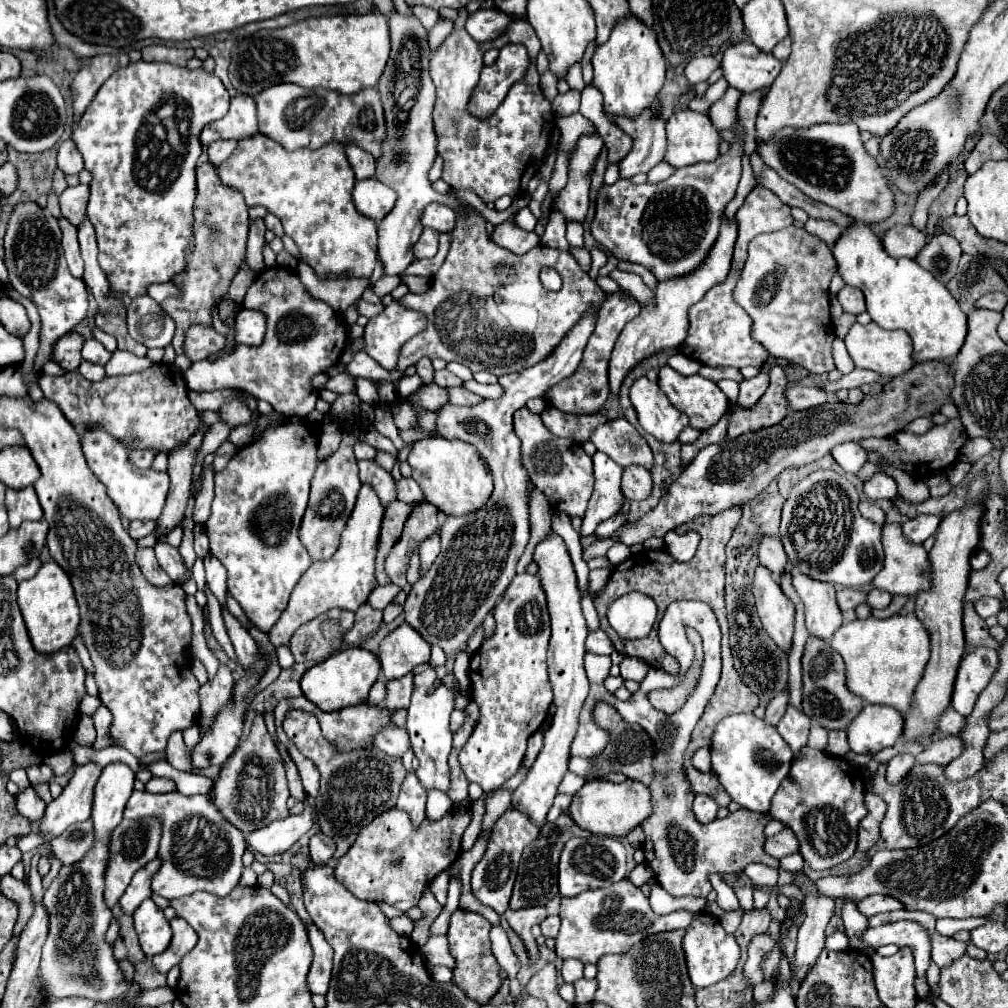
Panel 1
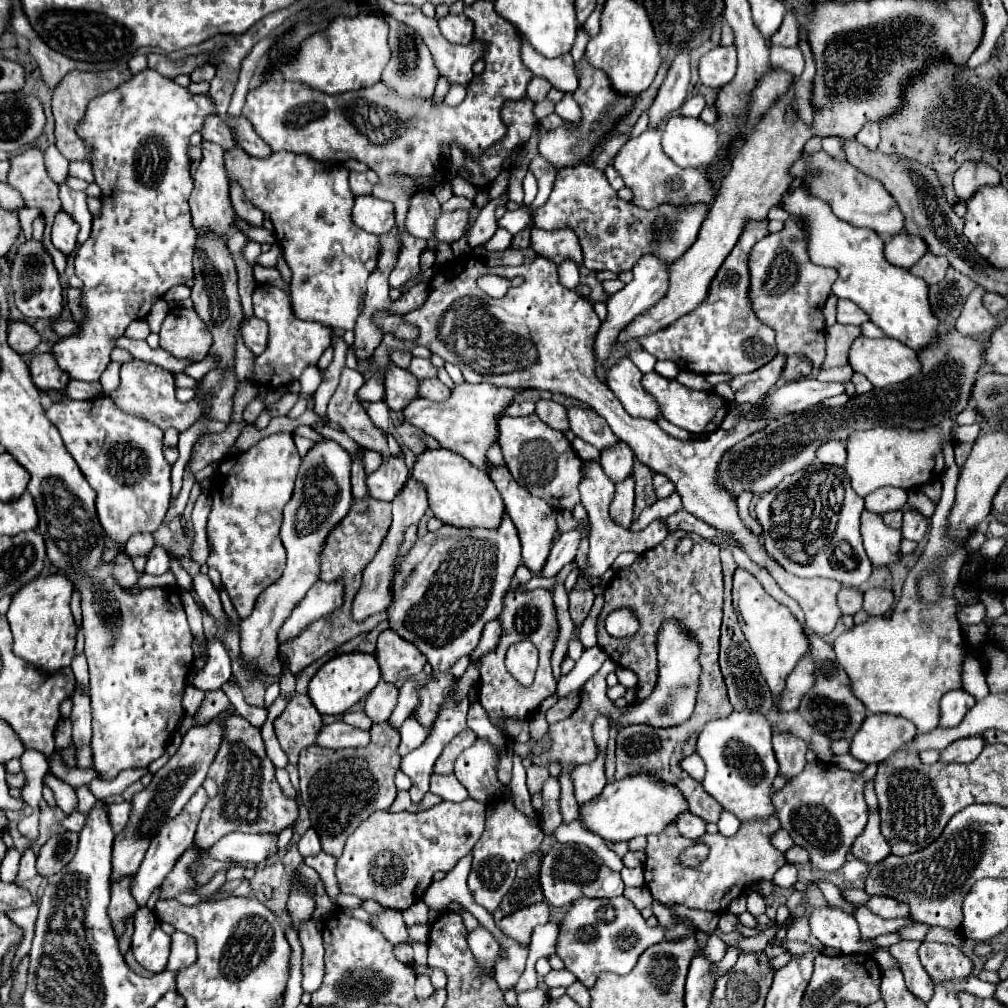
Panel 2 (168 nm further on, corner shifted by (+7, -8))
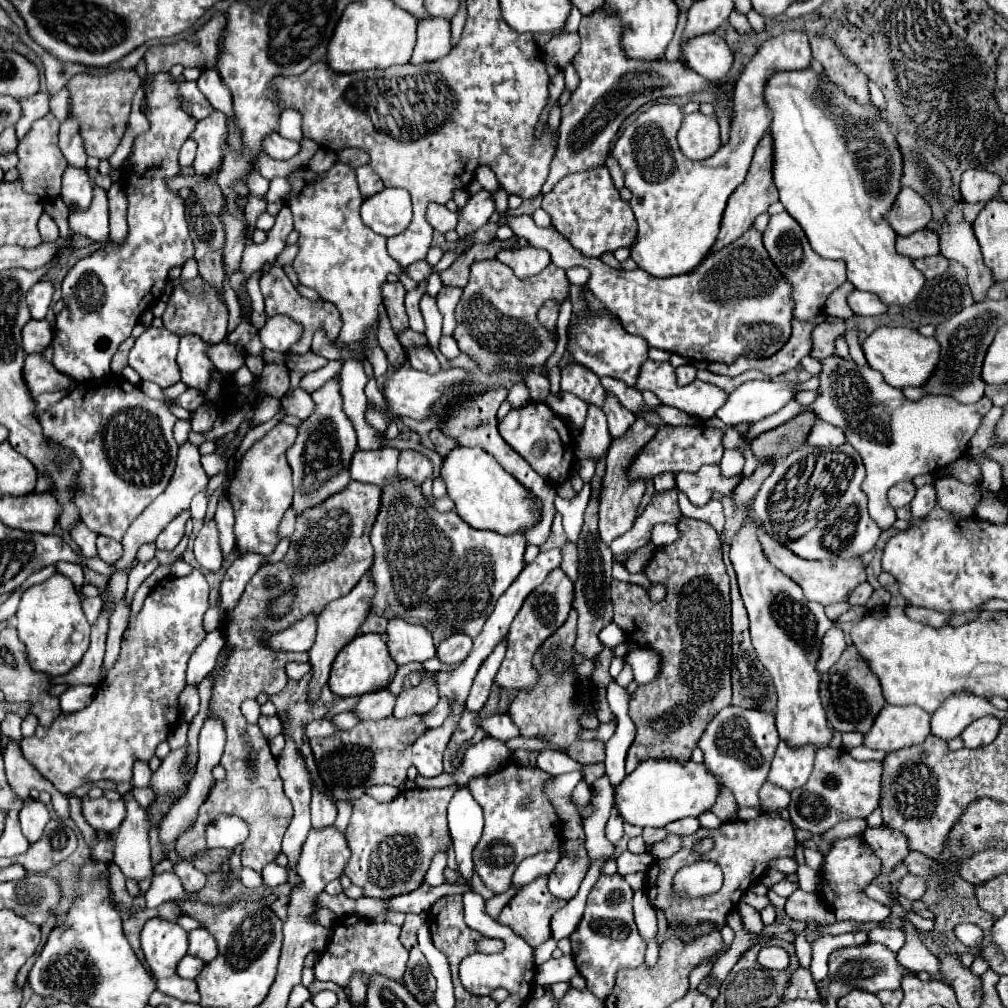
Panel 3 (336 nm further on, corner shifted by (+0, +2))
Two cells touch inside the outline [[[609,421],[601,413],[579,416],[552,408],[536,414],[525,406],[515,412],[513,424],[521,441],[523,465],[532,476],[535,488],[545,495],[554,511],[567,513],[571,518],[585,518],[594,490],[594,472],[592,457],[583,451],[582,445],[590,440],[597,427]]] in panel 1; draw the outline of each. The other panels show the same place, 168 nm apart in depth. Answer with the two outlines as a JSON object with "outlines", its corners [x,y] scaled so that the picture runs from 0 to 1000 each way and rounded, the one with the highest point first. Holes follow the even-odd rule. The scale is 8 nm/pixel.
{"outlines":[[[[523,403],[510,411],[510,427],[517,438],[519,461],[528,472],[531,484],[541,491],[550,507],[563,509],[564,513],[580,514],[580,508],[589,486],[588,456],[578,447],[577,441],[564,435],[546,430],[536,411],[528,410]]],[[[542,405],[536,410],[536,413],[541,424],[550,433],[564,435],[574,441],[582,439],[592,424],[605,418],[596,410],[574,413],[559,410],[555,406],[548,405]]]]}

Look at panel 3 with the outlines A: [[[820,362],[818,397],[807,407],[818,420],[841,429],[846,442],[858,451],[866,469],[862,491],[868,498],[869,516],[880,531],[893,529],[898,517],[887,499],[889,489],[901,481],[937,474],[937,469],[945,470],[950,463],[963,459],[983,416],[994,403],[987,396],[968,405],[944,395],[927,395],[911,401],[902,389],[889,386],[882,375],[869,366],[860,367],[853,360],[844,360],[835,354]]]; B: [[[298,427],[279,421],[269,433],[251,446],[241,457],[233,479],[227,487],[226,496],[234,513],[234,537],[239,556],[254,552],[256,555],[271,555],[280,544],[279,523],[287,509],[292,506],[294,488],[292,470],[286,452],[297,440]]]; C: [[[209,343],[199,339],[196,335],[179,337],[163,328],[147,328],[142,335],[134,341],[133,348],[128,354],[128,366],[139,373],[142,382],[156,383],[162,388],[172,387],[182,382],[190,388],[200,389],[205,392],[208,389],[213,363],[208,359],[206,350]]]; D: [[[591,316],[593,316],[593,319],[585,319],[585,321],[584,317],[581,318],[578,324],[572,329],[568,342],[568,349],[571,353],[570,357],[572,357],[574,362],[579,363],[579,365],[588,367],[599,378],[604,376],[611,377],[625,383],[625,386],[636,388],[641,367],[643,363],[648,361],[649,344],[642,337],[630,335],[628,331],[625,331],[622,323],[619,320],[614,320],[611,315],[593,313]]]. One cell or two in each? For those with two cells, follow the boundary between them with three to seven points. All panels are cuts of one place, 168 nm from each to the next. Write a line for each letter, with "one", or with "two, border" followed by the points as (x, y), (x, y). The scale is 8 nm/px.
A: one
B: one
C: two, border (180, 338), (175, 359), (181, 381)
D: one

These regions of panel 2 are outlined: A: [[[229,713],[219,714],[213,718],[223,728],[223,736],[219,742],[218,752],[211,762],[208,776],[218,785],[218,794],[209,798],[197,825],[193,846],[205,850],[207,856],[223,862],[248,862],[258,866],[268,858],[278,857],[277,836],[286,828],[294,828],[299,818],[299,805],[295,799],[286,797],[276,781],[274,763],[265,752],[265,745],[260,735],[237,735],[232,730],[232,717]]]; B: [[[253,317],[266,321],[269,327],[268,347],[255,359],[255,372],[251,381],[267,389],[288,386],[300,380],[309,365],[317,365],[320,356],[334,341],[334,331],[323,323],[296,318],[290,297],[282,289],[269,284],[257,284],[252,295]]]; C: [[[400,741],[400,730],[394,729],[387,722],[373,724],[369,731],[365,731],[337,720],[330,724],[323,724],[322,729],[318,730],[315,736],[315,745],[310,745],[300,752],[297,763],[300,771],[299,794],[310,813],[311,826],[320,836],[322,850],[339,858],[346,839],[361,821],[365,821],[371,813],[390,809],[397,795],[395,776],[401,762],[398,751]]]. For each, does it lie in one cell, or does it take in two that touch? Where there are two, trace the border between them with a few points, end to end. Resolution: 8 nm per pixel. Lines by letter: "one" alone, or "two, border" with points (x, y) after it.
A: two, border (276, 836), (266, 833), (232, 831), (227, 832), (205, 850)
B: one
C: two, border (369, 731), (369, 740), (364, 745), (357, 747), (321, 748), (315, 745)

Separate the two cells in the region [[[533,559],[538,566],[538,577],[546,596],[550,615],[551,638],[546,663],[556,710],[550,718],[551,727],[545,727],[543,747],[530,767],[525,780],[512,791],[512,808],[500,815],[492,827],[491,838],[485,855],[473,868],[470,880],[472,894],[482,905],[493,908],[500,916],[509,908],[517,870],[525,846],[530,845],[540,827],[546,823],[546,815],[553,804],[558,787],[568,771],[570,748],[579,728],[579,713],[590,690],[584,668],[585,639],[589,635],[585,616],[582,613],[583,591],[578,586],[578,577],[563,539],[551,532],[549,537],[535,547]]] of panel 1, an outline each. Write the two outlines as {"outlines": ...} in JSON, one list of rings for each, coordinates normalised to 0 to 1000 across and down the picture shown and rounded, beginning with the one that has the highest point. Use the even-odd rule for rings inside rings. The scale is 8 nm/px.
{"outlines":[[[[547,528],[545,533],[531,543],[529,555],[534,562],[534,572],[542,591],[546,610],[547,633],[542,658],[552,704],[546,712],[547,721],[541,721],[539,741],[526,761],[521,774],[508,785],[508,802],[525,813],[530,819],[542,816],[542,809],[549,798],[554,781],[563,765],[565,742],[574,722],[574,707],[585,685],[585,678],[579,663],[581,647],[580,634],[584,630],[580,611],[577,608],[578,586],[573,581],[573,572],[559,535]]],[[[503,803],[499,809],[496,809],[488,820],[481,848],[478,848],[478,852],[473,855],[467,868],[468,887],[478,898],[489,901],[496,909],[506,902],[505,895],[518,846],[521,839],[526,838],[535,826],[536,821],[526,817],[525,813],[522,813],[522,811],[518,810],[518,807],[514,807],[512,803]]]]}

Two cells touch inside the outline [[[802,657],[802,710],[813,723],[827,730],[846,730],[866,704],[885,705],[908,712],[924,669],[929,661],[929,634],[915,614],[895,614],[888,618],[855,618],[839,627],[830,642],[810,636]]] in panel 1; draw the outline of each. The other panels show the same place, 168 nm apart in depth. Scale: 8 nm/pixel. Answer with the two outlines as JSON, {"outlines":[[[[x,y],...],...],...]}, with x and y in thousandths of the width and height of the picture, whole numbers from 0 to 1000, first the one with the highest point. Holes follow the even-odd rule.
{"outlines":[[[[888,609],[881,613],[861,614],[848,613],[839,620],[832,622],[826,633],[823,634],[824,642],[834,650],[838,659],[839,680],[844,688],[854,691],[859,698],[878,699],[891,705],[901,706],[908,686],[917,664],[922,656],[923,635],[922,629],[916,623],[914,616],[908,609]]],[[[804,631],[798,644],[796,652],[797,707],[807,717],[813,717],[820,724],[839,724],[859,696],[840,683],[836,653],[824,642],[823,637]]]]}

